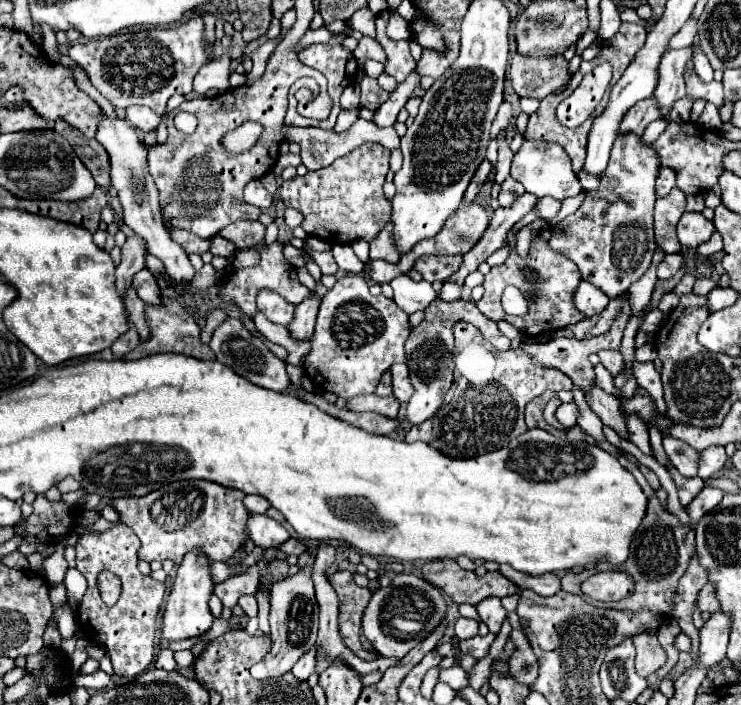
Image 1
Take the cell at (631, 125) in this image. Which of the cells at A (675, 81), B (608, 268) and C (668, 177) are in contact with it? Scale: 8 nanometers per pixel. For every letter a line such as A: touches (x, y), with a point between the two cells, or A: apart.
A: touches (657, 107)
B: touches (628, 134)
C: apart

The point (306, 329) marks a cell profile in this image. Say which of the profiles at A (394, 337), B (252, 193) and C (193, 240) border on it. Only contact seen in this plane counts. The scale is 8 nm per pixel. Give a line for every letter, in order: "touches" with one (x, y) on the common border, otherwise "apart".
A: touches (315, 320)
B: apart
C: apart

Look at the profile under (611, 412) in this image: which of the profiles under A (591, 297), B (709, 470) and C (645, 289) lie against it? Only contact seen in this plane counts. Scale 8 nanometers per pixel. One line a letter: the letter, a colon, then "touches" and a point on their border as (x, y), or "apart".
A: apart
B: apart
C: apart

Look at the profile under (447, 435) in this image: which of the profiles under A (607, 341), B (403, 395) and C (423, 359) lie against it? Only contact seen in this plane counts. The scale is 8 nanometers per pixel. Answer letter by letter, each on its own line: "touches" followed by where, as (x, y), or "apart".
A: touches (547, 366)
B: apart
C: touches (441, 403)

